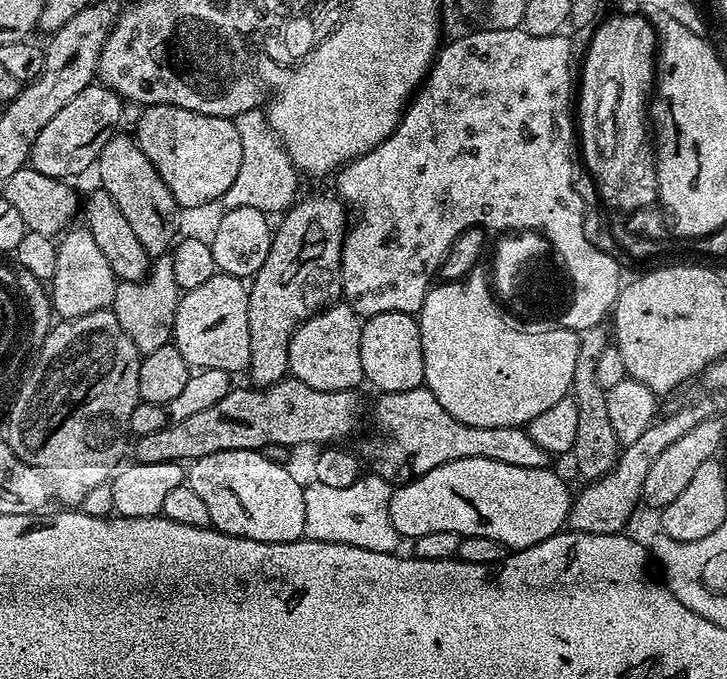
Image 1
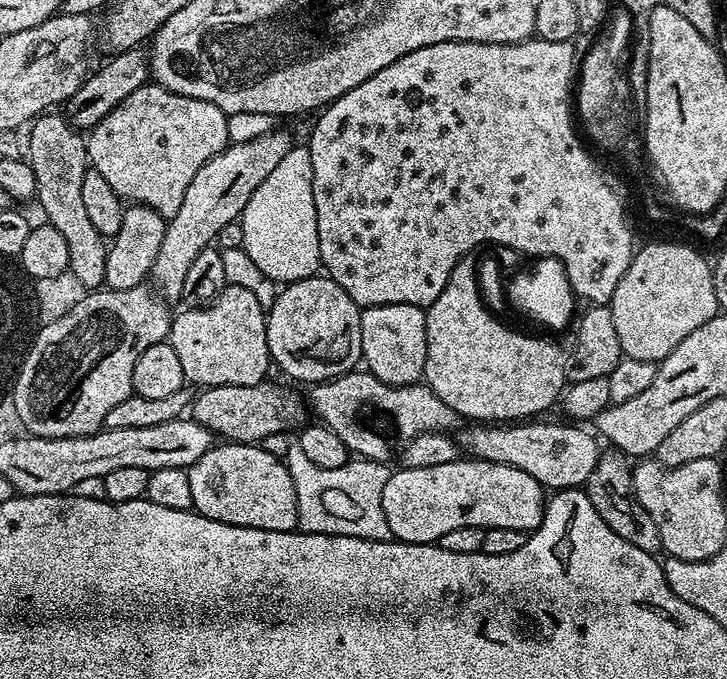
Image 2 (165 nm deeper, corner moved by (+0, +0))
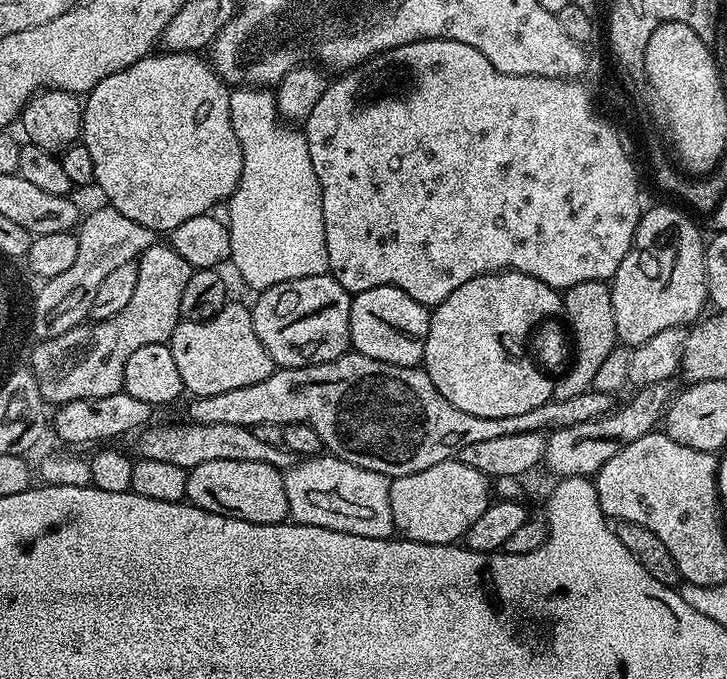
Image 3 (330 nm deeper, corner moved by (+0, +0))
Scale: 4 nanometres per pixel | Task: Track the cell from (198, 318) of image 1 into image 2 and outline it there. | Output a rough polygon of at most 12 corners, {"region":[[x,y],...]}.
{"region":[[243,286],[172,317],[189,385],[254,386],[266,309]]}

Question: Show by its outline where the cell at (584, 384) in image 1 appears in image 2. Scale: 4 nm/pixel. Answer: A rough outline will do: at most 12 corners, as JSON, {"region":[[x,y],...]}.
{"region":[[605,449],[585,492],[618,538],[653,554],[658,526],[632,493],[632,466]]}

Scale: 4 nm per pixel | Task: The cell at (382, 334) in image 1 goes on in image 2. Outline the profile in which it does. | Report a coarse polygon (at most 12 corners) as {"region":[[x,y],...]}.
{"region":[[364,308],[362,364],[382,382],[417,383],[426,312]]}

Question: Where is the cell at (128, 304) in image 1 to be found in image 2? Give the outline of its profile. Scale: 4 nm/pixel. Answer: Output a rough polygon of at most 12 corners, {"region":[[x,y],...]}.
{"region":[[229,143],[164,225],[150,280],[179,301],[186,270],[293,146]]}

